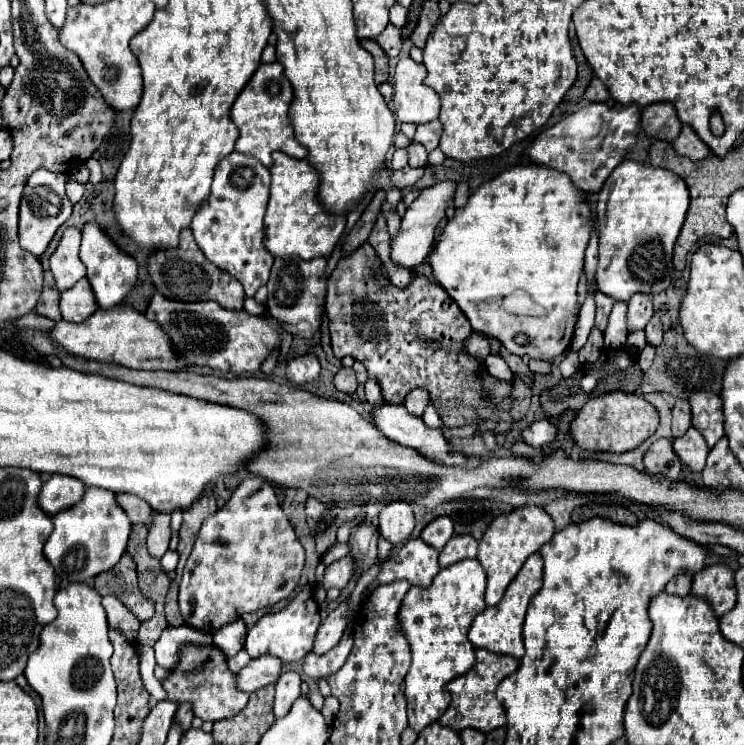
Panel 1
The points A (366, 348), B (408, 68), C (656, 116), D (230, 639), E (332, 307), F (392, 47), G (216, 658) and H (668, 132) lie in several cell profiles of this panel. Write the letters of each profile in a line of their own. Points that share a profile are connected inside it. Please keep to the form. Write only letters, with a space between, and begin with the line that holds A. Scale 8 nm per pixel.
A E
B
C H
D
F
G

